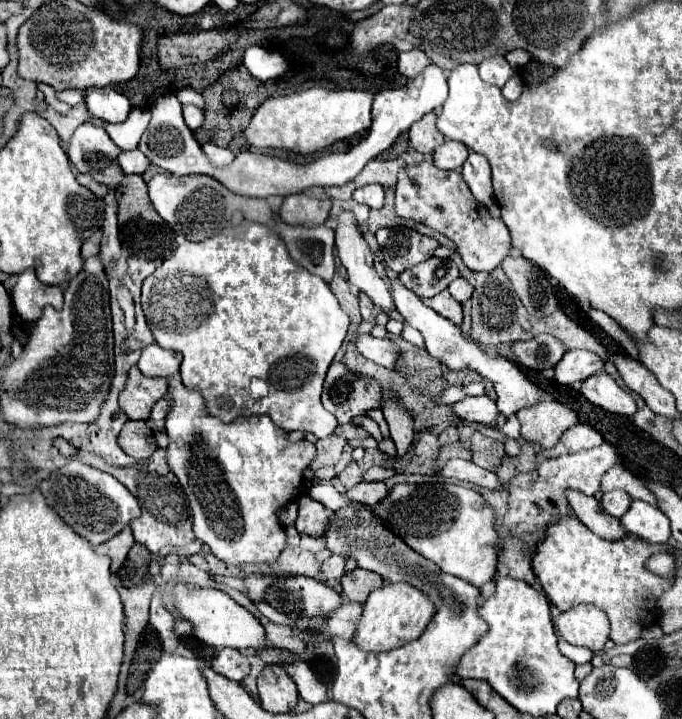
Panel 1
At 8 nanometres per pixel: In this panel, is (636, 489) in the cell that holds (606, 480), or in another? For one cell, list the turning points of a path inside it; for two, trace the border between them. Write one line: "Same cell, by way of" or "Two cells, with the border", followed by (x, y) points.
Same cell, by way of (630, 482)

